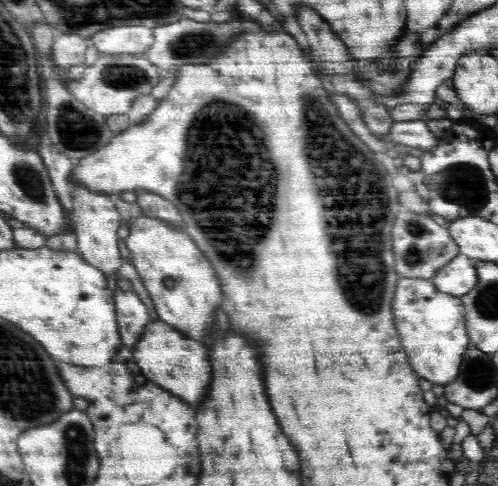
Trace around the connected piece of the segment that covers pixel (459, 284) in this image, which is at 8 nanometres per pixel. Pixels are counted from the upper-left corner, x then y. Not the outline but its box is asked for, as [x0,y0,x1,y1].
[431,253,478,296]

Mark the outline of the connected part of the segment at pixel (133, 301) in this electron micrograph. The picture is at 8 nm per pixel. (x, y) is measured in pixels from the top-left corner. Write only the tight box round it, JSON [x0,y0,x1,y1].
[113,288,151,351]

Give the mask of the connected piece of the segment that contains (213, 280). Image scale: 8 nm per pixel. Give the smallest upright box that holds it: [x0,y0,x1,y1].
[125,215,222,341]

